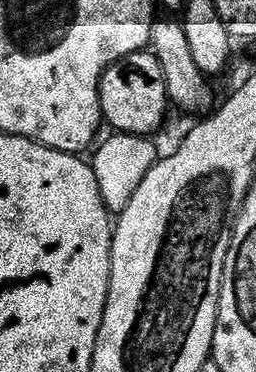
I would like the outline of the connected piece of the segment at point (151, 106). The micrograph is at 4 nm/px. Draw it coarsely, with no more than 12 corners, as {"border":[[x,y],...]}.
{"border":[[149,50],[112,61],[98,97],[111,129],[154,134],[168,109]]}

